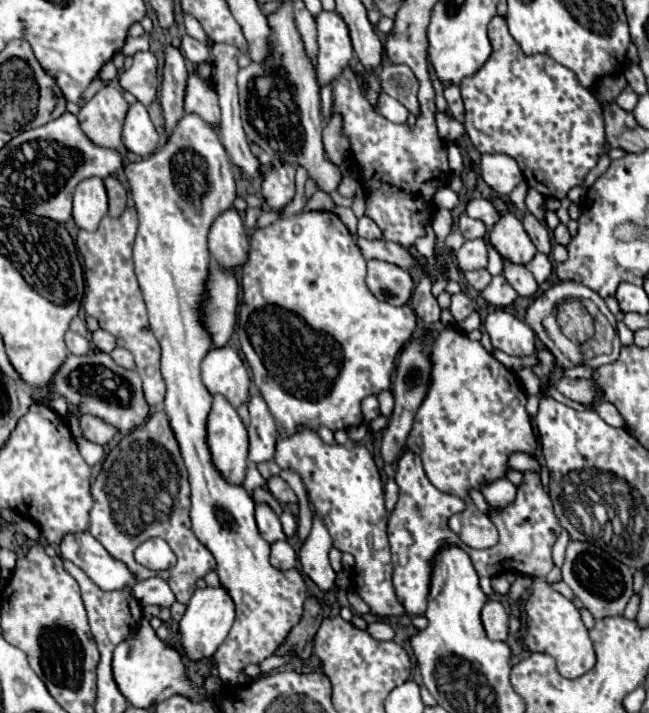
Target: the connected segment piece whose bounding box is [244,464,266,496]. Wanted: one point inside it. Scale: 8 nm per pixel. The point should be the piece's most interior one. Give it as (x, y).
(253, 480)

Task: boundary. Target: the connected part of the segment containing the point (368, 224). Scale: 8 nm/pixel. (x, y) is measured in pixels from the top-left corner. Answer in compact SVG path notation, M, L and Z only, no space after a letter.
M362 216L362 218L358 220L358 236L368 238L368 240L378 240L378 238L382 238L382 232L380 232L380 228L374 224L374 220L370 220L368 216Z

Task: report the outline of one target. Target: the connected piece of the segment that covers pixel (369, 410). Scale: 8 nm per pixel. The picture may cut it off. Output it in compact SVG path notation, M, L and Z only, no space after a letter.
M368 396L364 402L362 402L362 412L364 412L364 420L370 422L374 418L380 416L380 410L378 410L378 400L374 396Z

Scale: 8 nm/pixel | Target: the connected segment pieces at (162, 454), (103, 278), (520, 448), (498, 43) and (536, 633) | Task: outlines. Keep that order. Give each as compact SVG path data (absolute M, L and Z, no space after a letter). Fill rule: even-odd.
M164 410L154 412L144 426L138 426L126 434L120 444L108 452L102 470L92 484L92 496L94 508L90 512L90 534L116 560L122 560L138 580L160 576L170 584L176 600L186 604L196 590L196 580L216 568L214 556L204 544L200 544L190 528L188 472L184 470L184 460L180 458L180 448ZM152 536L166 540L178 556L174 568L152 572L134 560L134 550L138 544Z
M128 206L120 218L104 216L94 232L80 230L76 238L78 252L84 258L84 280L86 296L84 310L100 322L100 328L116 338L116 344L130 350L136 362L136 372L142 378L144 398L150 406L160 406L164 402L164 378L160 374L160 344L150 330L148 314L142 298L142 290L136 280L132 246L138 230L138 214L134 206Z
M446 328L432 346L432 384L426 400L416 412L406 448L422 458L424 470L438 490L454 494L468 506L474 506L468 496L470 488L480 490L486 482L502 478L508 470L506 460L512 452L532 454L536 450L530 416L526 414L526 394L518 386L516 376L488 354L480 342L472 342L456 328Z
M496 14L488 24L488 38L492 44L490 58L474 76L464 78L460 84L466 108L464 126L470 142L480 154L508 154L518 162L530 188L538 190L544 198L562 200L574 186L584 182L586 174L596 166L604 152L602 106L588 88L580 86L572 70L554 62L546 54L524 54L518 42L510 36L502 16Z
M532 578L532 580L534 580L532 594L524 602L524 612L526 612L524 644L530 652L544 652L554 656L558 664L558 672L568 680L576 680L588 670L592 670L596 664L596 654L588 638L588 630L580 618L580 612L566 596L556 592L542 578Z

